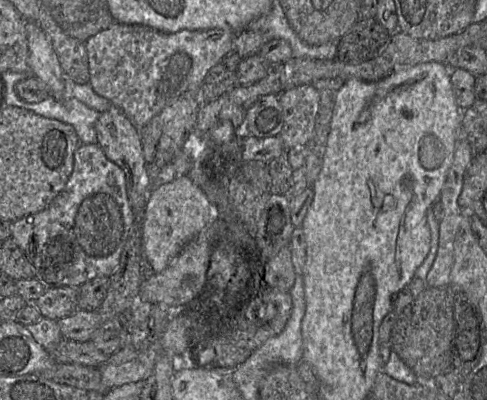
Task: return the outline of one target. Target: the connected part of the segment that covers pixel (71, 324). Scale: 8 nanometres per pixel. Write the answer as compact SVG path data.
M78 309L73 314L57 320L62 338L85 342L102 325L97 310Z

